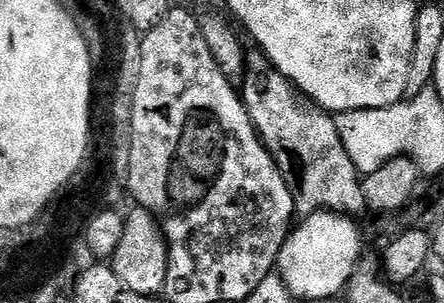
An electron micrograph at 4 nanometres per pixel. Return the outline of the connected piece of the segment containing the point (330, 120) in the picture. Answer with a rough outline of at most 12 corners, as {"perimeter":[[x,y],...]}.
{"perimeter":[[260,51],[239,95],[302,217],[353,214],[336,119]]}

